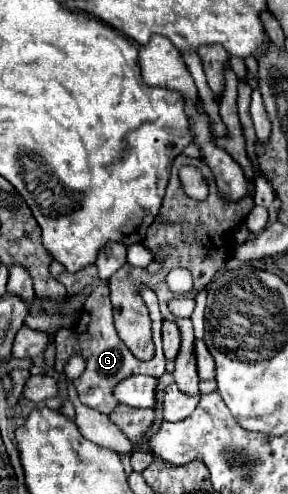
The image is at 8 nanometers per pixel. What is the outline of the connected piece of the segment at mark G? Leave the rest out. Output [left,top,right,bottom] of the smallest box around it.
[55,282,165,414]

